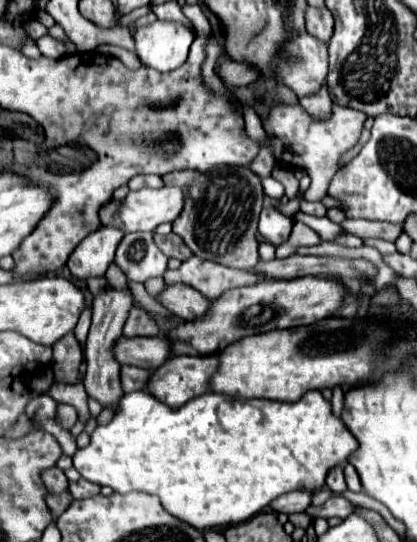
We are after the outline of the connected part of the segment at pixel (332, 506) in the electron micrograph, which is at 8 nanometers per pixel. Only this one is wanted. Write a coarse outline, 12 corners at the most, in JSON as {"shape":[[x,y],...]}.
{"shape":[[343,496],[321,506],[311,506],[307,514],[315,518],[347,518],[355,510]]}

